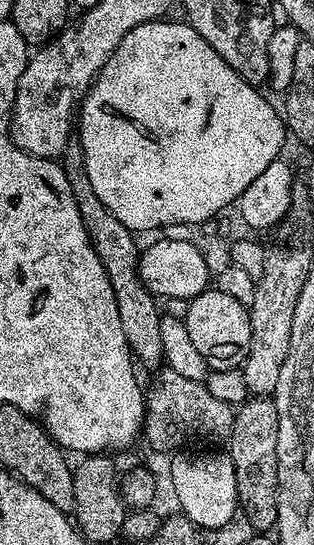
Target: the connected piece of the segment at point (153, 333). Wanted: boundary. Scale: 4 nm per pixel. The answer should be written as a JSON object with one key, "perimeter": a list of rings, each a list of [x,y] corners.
{"perimeter":[[[73,136],[66,144],[62,155],[62,165],[66,172],[66,180],[70,180],[70,192],[74,192],[74,200],[78,204],[78,213],[82,216],[82,224],[86,224],[86,232],[90,236],[90,244],[94,248],[94,252],[100,258],[102,268],[106,268],[106,276],[112,281],[112,286],[116,289],[116,303],[118,304],[118,316],[124,318],[124,331],[128,337],[128,347],[132,349],[135,361],[141,367],[161,365],[164,356],[164,345],[162,344],[162,328],[160,320],[162,310],[160,311],[156,304],[157,299],[149,292],[143,284],[143,280],[139,276],[139,260],[141,251],[136,248],[133,231],[126,228],[126,224],[122,224],[122,220],[118,220],[118,216],[114,216],[114,212],[110,212],[110,208],[106,208],[106,204],[102,204],[102,200],[98,200],[94,188],[90,184],[90,176],[86,176],[86,156],[82,152],[82,144],[79,137]]]}

